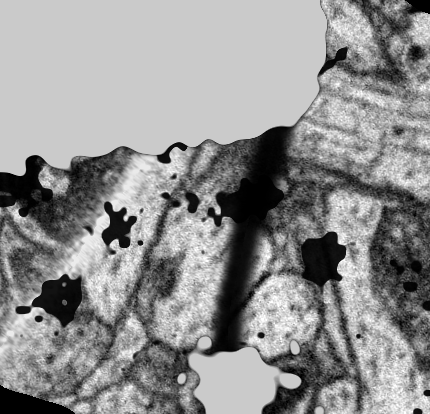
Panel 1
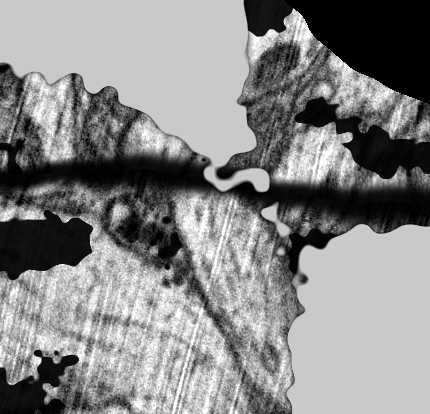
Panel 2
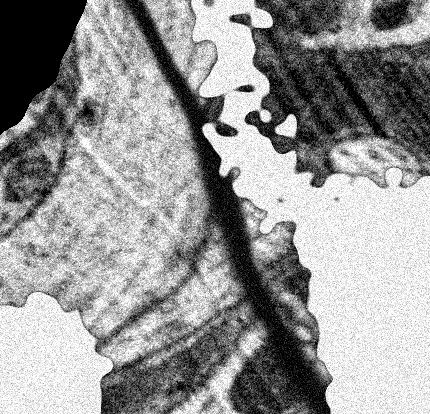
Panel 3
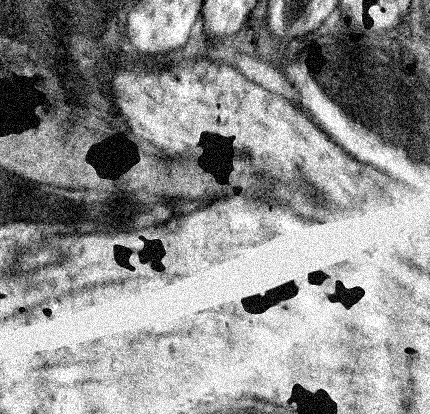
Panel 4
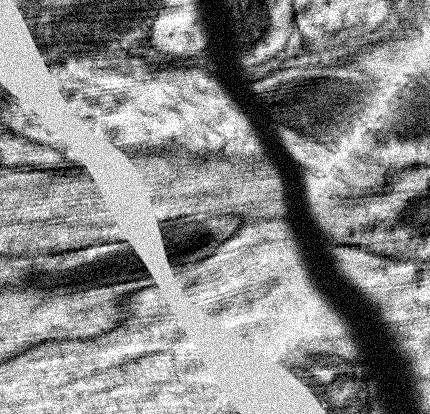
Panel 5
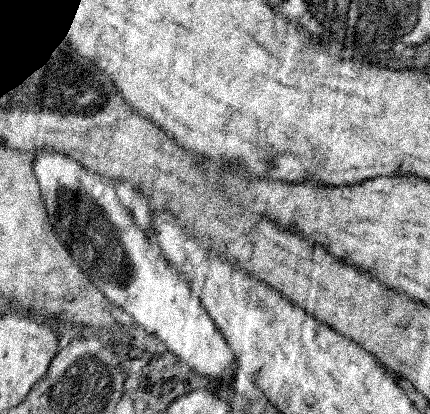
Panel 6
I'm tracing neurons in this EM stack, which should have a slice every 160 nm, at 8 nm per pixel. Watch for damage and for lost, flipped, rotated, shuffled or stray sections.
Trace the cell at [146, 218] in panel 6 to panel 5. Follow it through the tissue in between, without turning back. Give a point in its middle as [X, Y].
[364, 176]

